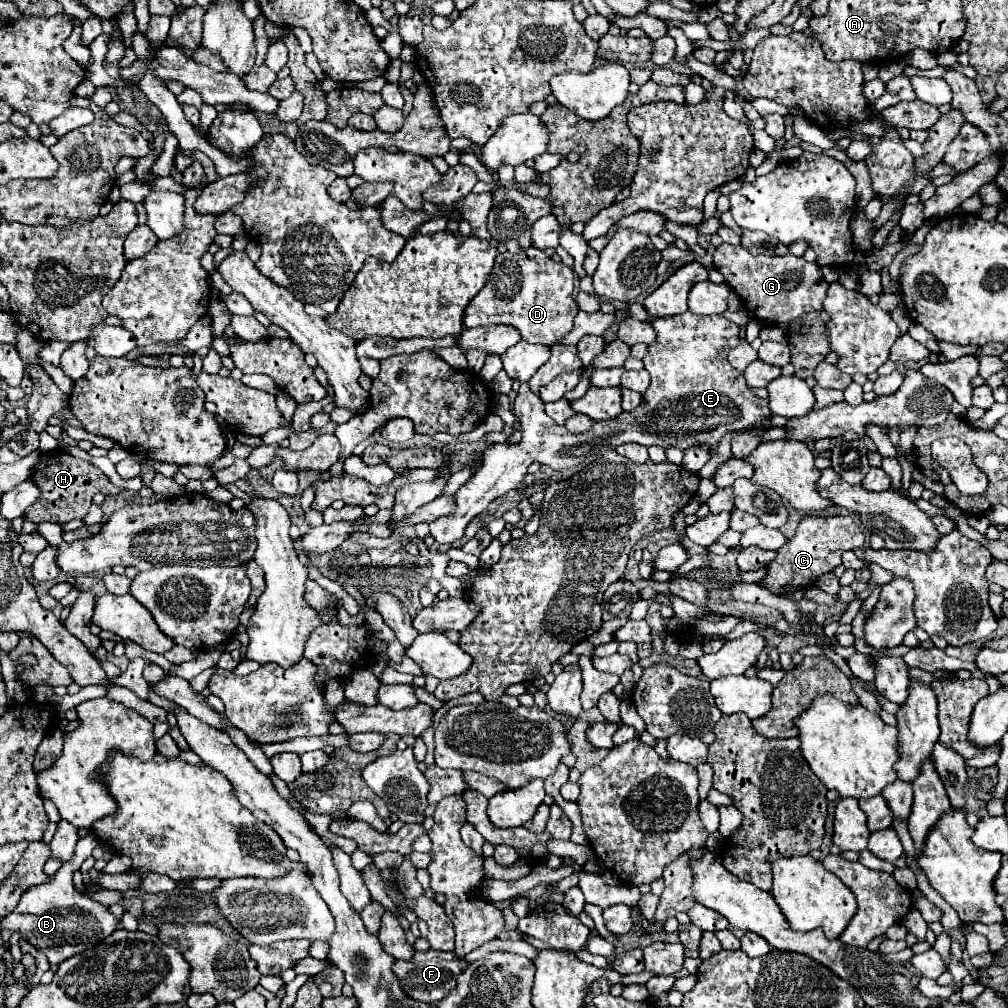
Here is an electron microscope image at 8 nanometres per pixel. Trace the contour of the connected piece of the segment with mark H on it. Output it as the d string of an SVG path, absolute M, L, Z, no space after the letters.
M53 450L53 452L43 452L41 454L41 462L37 466L37 470L31 474L33 482L37 482L37 486L41 486L41 498L29 506L25 510L25 518L39 524L39 522L57 522L57 524L65 524L73 518L85 518L89 506L91 506L91 498L101 490L103 482L103 474L97 466L93 466L91 462L73 458L71 454Z

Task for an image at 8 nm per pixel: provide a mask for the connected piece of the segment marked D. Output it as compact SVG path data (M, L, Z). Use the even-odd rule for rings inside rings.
M531 246L519 254L497 254L495 266L485 288L465 308L463 324L467 328L487 324L507 324L521 332L521 338L535 344L553 346L573 330L573 318L579 312L573 300L575 274L565 264L553 262L543 250Z

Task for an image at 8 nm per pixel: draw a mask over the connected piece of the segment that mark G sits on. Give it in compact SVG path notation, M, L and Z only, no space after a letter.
M721 244L713 254L713 264L725 276L725 282L745 300L749 316L763 324L793 322L807 312L823 310L829 284L825 282L821 268L801 256L753 256L743 246Z

